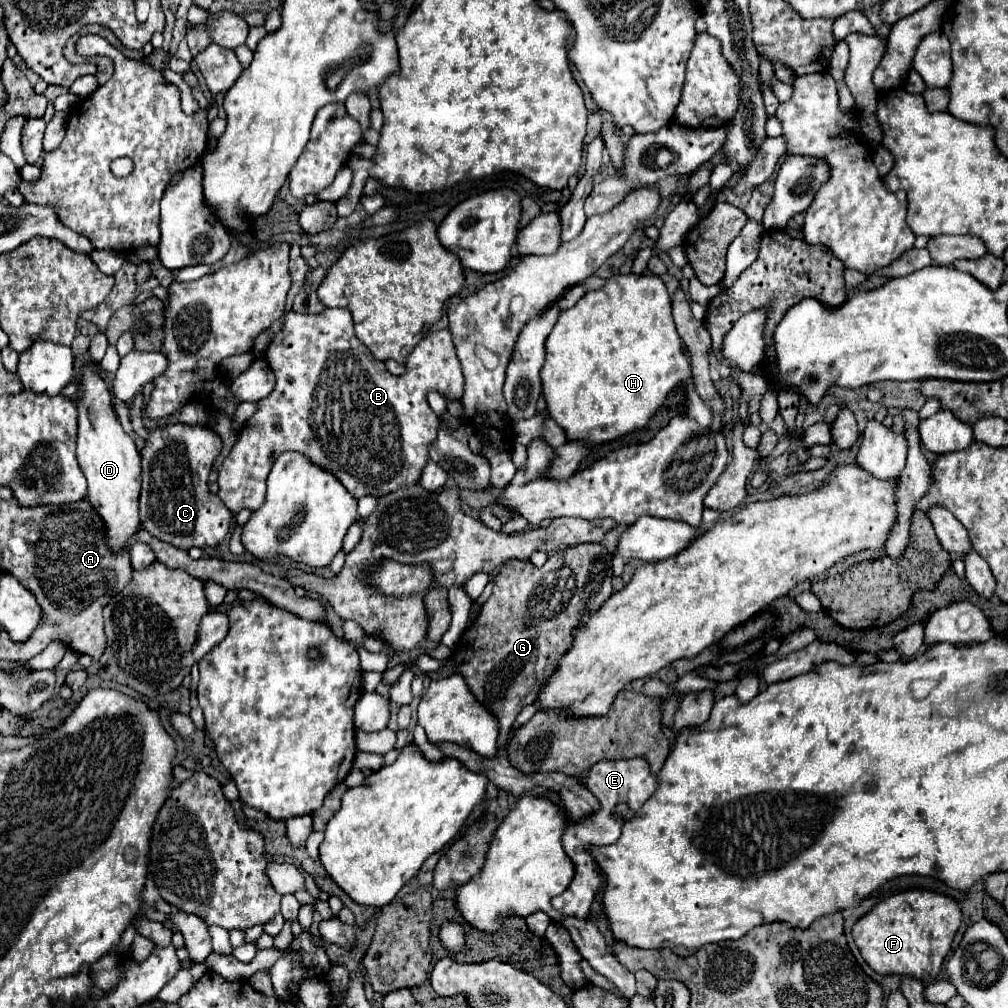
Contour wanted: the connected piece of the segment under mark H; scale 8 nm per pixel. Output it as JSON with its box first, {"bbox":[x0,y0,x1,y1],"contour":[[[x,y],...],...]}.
{"bbox":[541,274,691,444],"contour":[[[615,274],[611,276],[599,290],[589,290],[585,292],[577,304],[565,312],[559,314],[559,320],[555,322],[555,328],[551,330],[551,334],[547,336],[545,342],[545,364],[541,370],[541,380],[543,380],[543,396],[547,400],[547,412],[549,416],[567,432],[569,440],[583,440],[585,444],[603,444],[603,442],[611,442],[627,432],[645,428],[649,418],[655,414],[655,410],[663,404],[665,396],[685,378],[691,374],[689,368],[689,360],[683,354],[683,342],[675,330],[675,322],[671,316],[671,298],[667,294],[667,288],[663,284],[661,278],[657,276],[643,276],[643,274]]]}

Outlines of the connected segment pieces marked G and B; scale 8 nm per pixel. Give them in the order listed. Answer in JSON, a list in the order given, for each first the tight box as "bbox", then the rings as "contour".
[{"bbox":[429,544,611,746],"contour":[[[577,544],[565,548],[563,552],[555,552],[547,558],[547,562],[537,568],[531,562],[511,560],[501,566],[499,574],[495,576],[495,586],[491,598],[483,604],[479,618],[475,624],[463,632],[453,656],[447,660],[443,670],[429,674],[431,678],[441,678],[449,674],[461,674],[469,684],[475,698],[487,706],[499,720],[499,744],[505,746],[509,730],[521,712],[523,706],[533,704],[541,686],[553,676],[557,670],[559,660],[569,652],[573,644],[573,632],[581,626],[583,616],[597,612],[603,602],[611,596],[611,554],[603,544]]]},{"bbox":[217,308,465,514],"contour":[[[325,308],[321,314],[297,314],[293,310],[285,312],[283,316],[283,326],[281,330],[273,336],[271,344],[267,346],[265,350],[265,360],[267,364],[271,366],[273,374],[275,374],[275,388],[273,392],[259,400],[257,402],[257,410],[255,414],[247,420],[247,424],[243,426],[243,430],[239,432],[239,440],[237,444],[233,446],[233,450],[229,452],[229,456],[223,460],[221,468],[219,468],[219,478],[217,478],[217,484],[219,484],[219,492],[217,496],[223,500],[223,504],[233,512],[233,514],[239,514],[239,510],[243,508],[249,508],[249,510],[257,510],[263,502],[265,502],[265,480],[267,480],[267,474],[271,472],[271,464],[275,462],[275,458],[281,454],[281,452],[287,452],[287,450],[295,450],[295,452],[301,452],[305,456],[309,456],[315,464],[319,464],[321,468],[329,470],[333,476],[337,476],[337,480],[341,480],[341,484],[351,492],[353,498],[361,498],[361,496],[385,496],[389,492],[395,492],[399,488],[405,488],[405,486],[417,486],[419,480],[421,480],[421,474],[423,474],[423,468],[425,464],[429,462],[429,448],[433,444],[433,440],[437,438],[437,432],[439,432],[439,418],[437,414],[429,408],[429,402],[427,402],[427,394],[429,392],[439,392],[441,396],[449,398],[449,400],[461,400],[463,396],[463,388],[465,388],[465,378],[463,378],[463,372],[461,372],[461,364],[457,360],[457,354],[455,354],[455,346],[453,346],[453,340],[451,340],[451,334],[449,330],[437,330],[437,332],[431,332],[429,336],[425,336],[417,348],[411,352],[411,356],[407,358],[405,362],[405,372],[401,376],[393,376],[387,372],[385,364],[381,360],[375,360],[373,354],[369,352],[369,348],[365,344],[361,344],[353,332],[353,320],[351,320],[351,314],[347,310],[341,310],[341,308]]]}]

